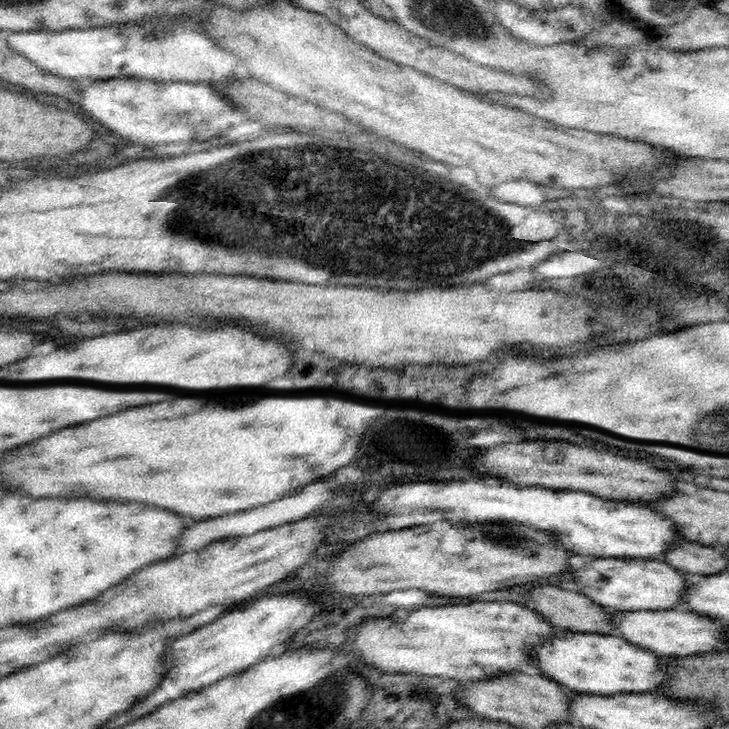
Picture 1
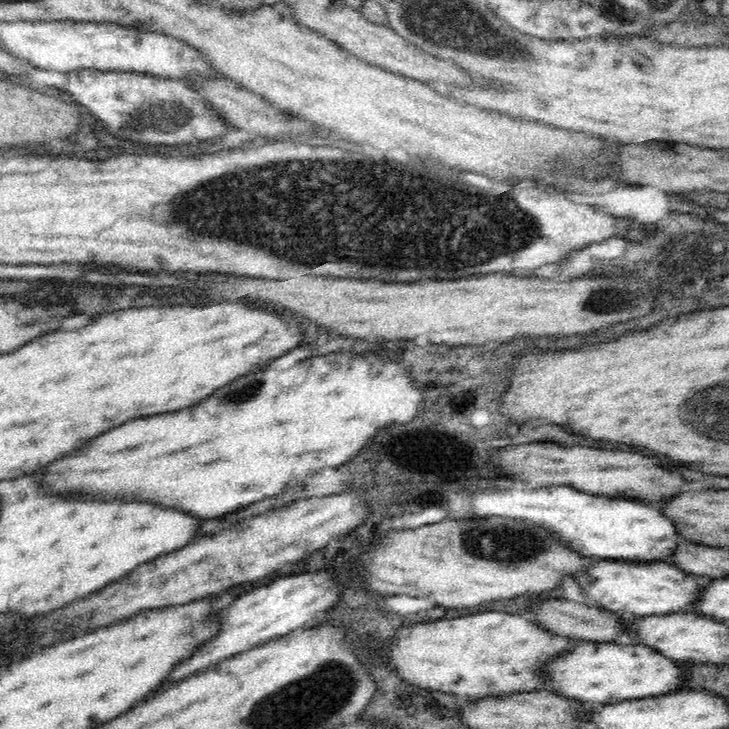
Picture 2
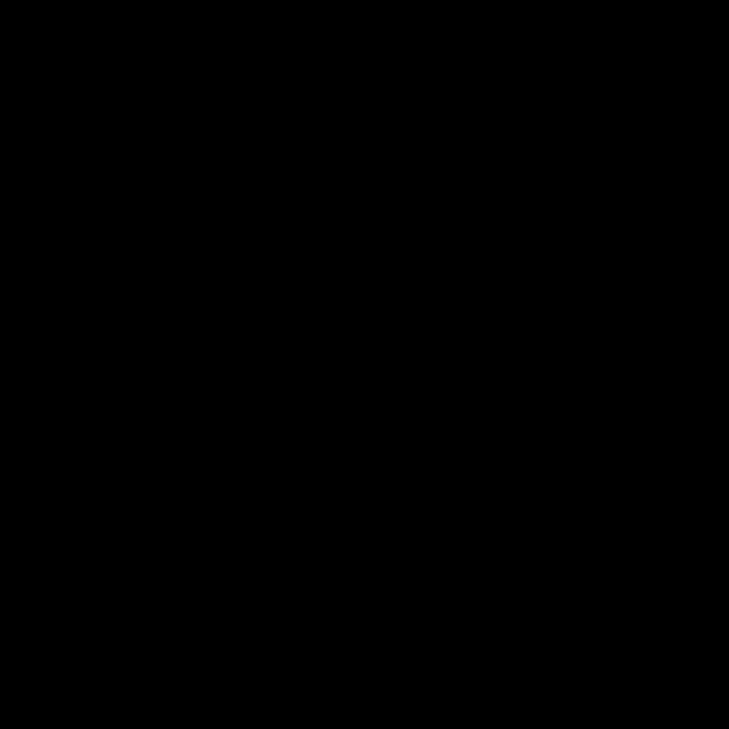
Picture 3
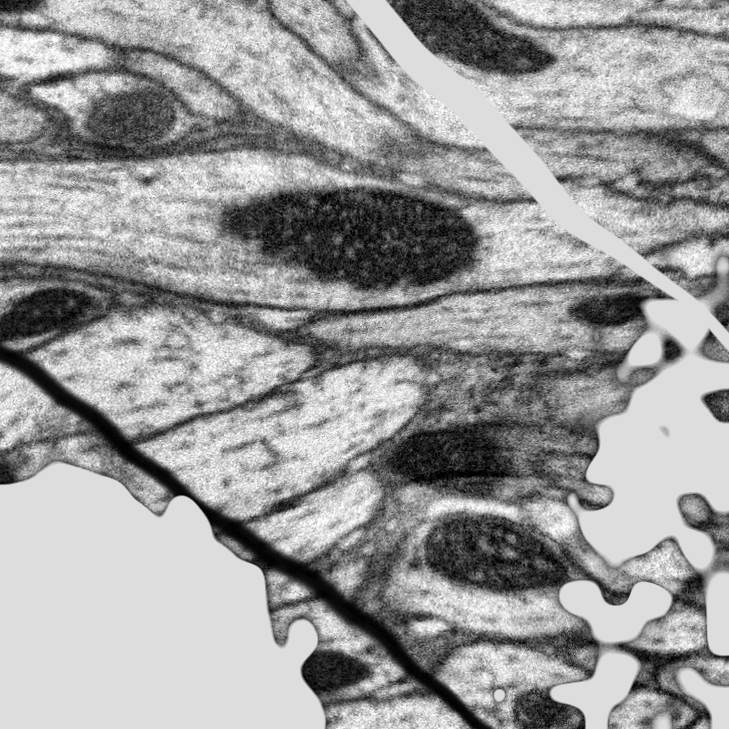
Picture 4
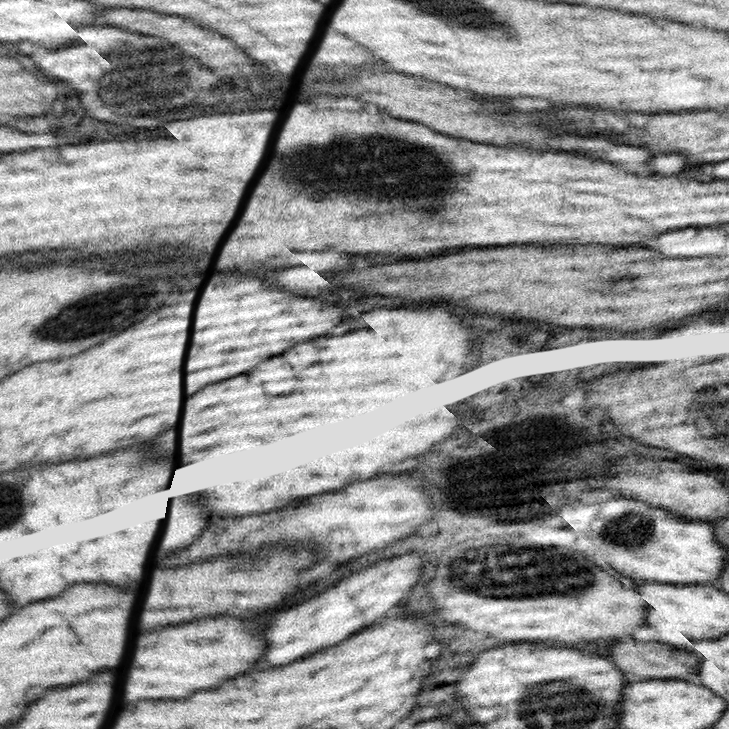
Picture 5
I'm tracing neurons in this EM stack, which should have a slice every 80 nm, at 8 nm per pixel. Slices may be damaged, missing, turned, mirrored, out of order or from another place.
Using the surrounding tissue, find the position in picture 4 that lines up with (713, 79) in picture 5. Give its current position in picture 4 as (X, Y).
(728, 89)

